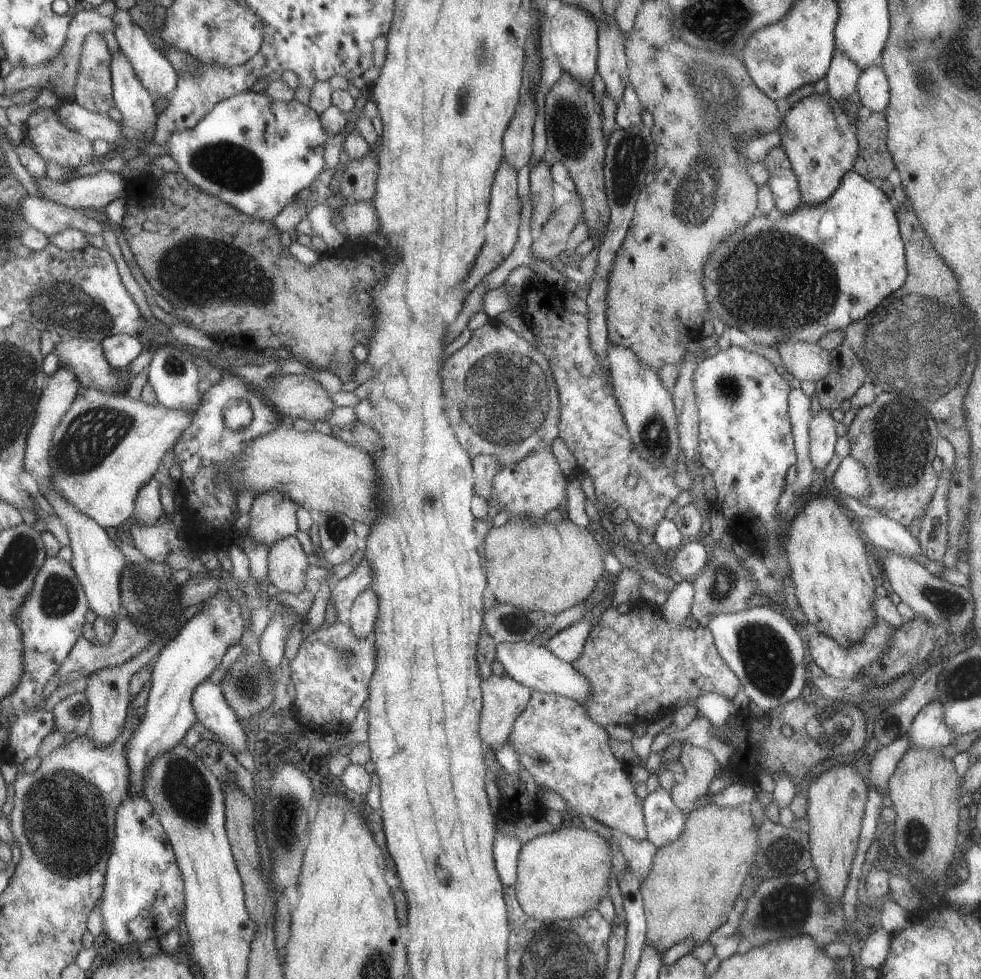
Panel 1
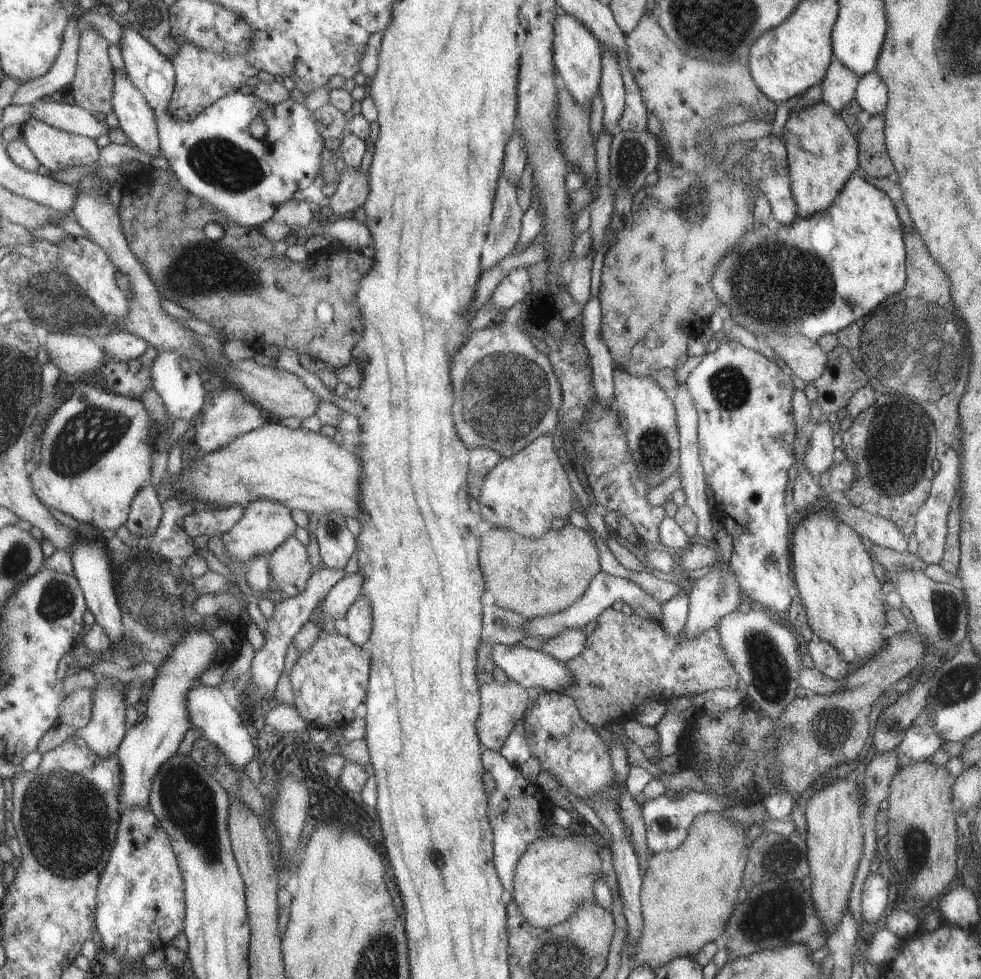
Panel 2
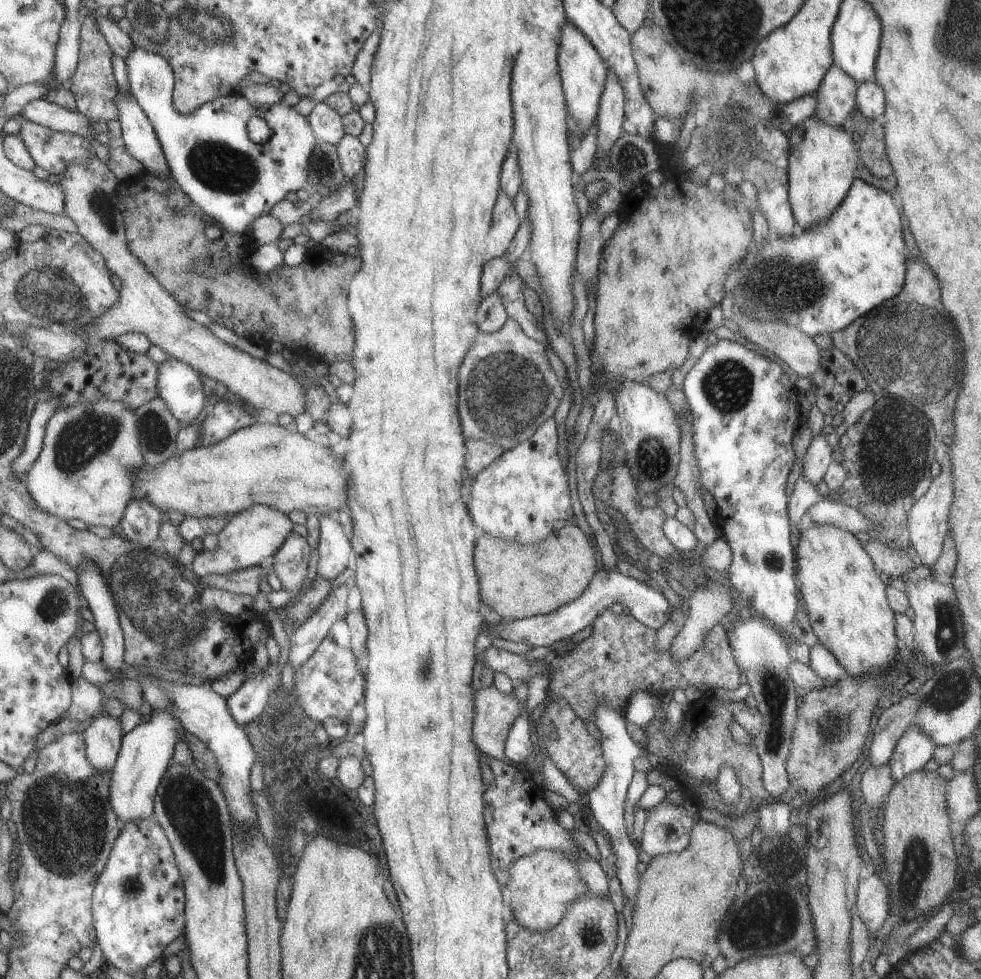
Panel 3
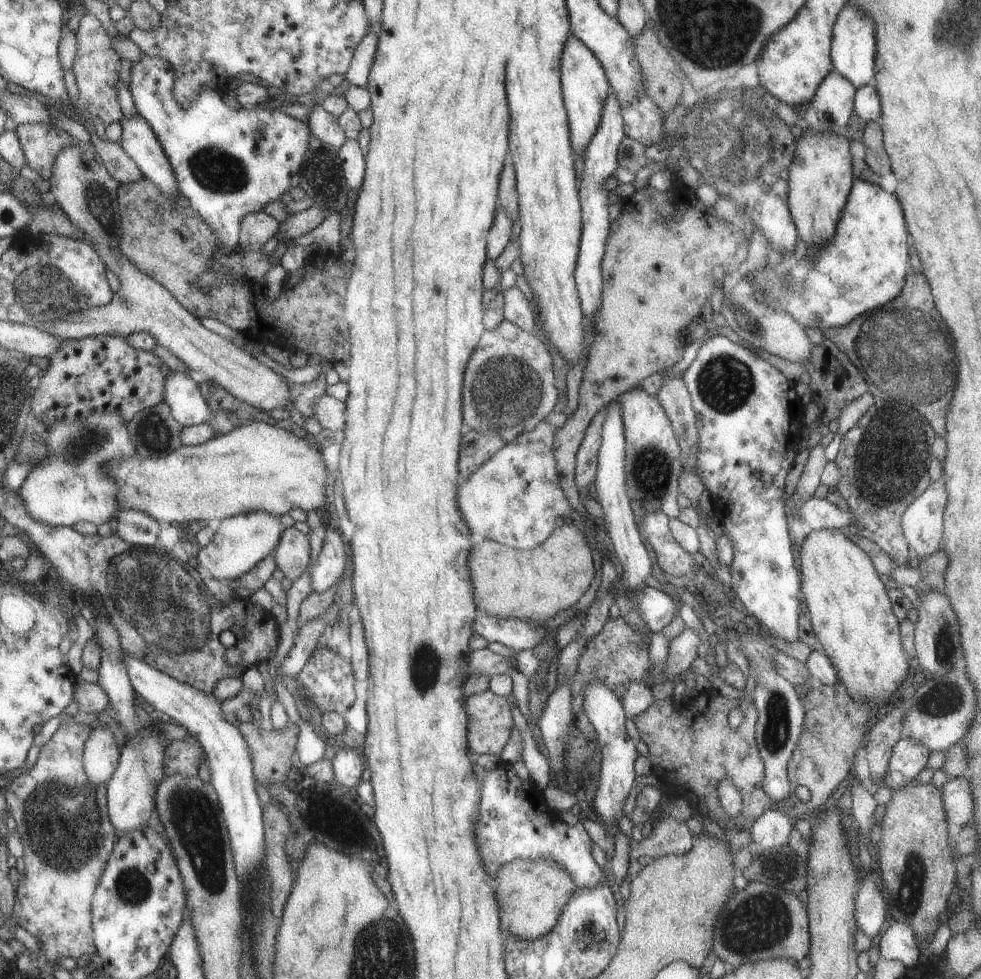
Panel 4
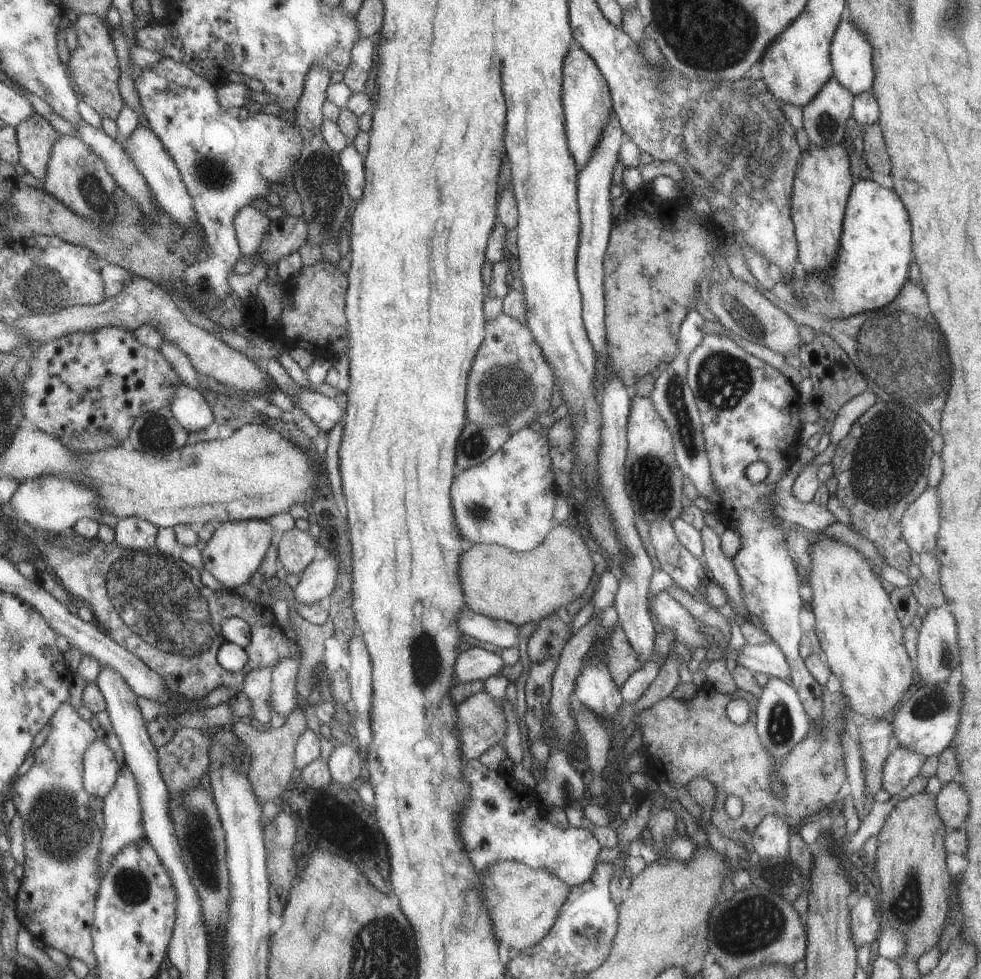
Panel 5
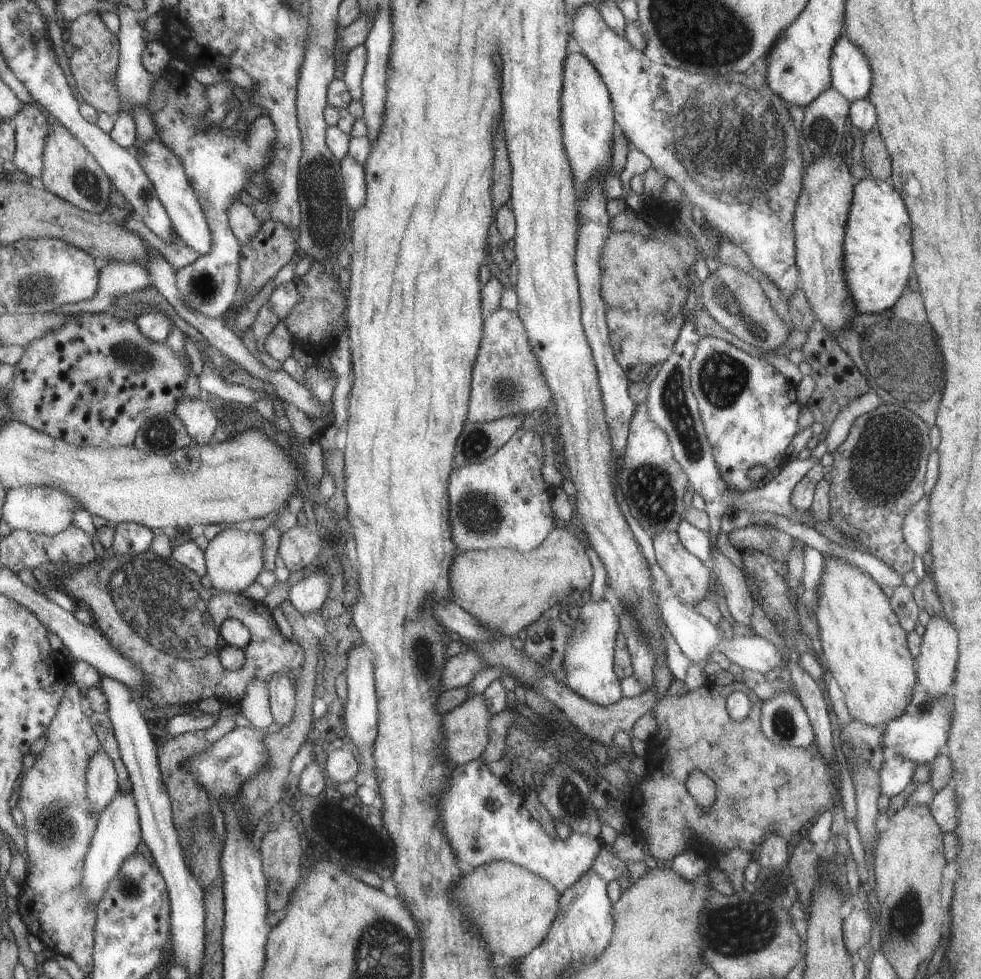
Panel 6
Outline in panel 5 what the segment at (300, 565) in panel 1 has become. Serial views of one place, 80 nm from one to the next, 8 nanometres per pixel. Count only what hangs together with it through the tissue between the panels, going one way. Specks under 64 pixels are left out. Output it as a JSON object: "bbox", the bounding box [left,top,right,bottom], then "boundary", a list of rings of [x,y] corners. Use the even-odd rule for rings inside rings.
{"bbox":[276,527,315,574],"boundary":[[[292,527],[276,538],[277,559],[287,574],[299,574],[305,566],[311,564],[315,552],[315,540],[307,531]]]}

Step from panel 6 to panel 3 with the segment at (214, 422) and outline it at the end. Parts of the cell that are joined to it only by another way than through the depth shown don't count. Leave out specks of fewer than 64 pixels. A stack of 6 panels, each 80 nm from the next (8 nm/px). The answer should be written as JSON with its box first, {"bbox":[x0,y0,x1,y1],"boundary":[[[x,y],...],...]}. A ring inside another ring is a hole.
{"bbox":[159,356,203,424],"boundary":[[[171,356],[159,367],[159,396],[183,424],[195,420],[203,409],[201,382],[195,371],[190,364]]]}

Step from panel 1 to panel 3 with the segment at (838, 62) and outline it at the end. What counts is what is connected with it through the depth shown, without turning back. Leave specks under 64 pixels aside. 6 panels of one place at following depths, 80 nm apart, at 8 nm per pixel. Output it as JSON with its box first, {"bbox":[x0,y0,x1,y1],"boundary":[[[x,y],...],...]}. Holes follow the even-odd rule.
{"bbox":[811,66,857,125],"boundary":[[[837,66],[829,68],[816,88],[816,106],[811,117],[830,125],[843,123],[856,106],[857,83]]]}

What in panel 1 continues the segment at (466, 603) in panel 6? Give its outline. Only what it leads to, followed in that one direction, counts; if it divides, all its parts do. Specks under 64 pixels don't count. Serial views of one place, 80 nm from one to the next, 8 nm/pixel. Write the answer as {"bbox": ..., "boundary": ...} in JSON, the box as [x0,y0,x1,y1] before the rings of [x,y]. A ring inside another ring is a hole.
{"bbox":[483,517,603,615],"boundary":[[[563,517],[555,524],[539,521],[524,523],[521,519],[509,519],[503,525],[491,527],[483,540],[487,586],[491,596],[499,603],[509,603],[523,612],[541,611],[552,615],[584,602],[603,574],[603,552],[595,538],[585,527],[580,527]]]}

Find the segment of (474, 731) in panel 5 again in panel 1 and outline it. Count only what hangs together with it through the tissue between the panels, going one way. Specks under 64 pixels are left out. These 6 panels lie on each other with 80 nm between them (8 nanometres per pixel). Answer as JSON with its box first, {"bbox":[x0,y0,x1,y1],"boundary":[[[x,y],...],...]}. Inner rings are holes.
{"bbox":[479,673,533,746],"boundary":[[[507,673],[482,680],[482,718],[479,736],[488,746],[504,744],[514,720],[525,710],[533,691]]]}

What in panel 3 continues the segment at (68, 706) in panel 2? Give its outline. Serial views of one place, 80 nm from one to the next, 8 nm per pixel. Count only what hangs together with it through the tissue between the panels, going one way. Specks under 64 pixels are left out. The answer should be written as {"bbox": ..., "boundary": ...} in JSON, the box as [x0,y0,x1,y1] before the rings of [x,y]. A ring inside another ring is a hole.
{"bbox":[67,677,106,722],"boundary":[[[83,677],[74,680],[72,705],[67,711],[69,718],[85,722],[102,715],[106,700],[99,684],[88,682]]]}

